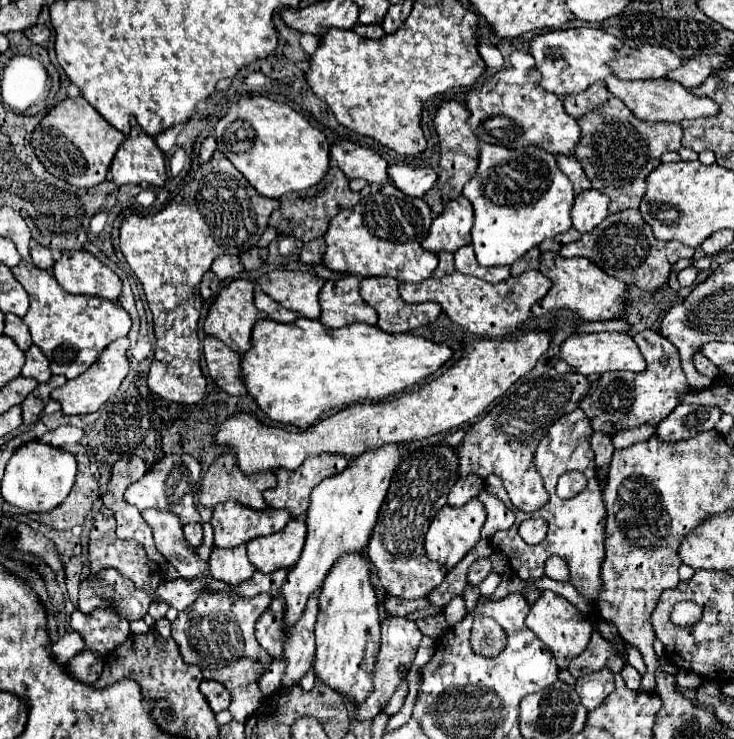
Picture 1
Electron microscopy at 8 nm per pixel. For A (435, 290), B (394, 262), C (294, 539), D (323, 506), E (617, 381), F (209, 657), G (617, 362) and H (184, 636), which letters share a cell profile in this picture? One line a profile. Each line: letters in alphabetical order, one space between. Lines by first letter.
A
B
C
D
E
F H
G

